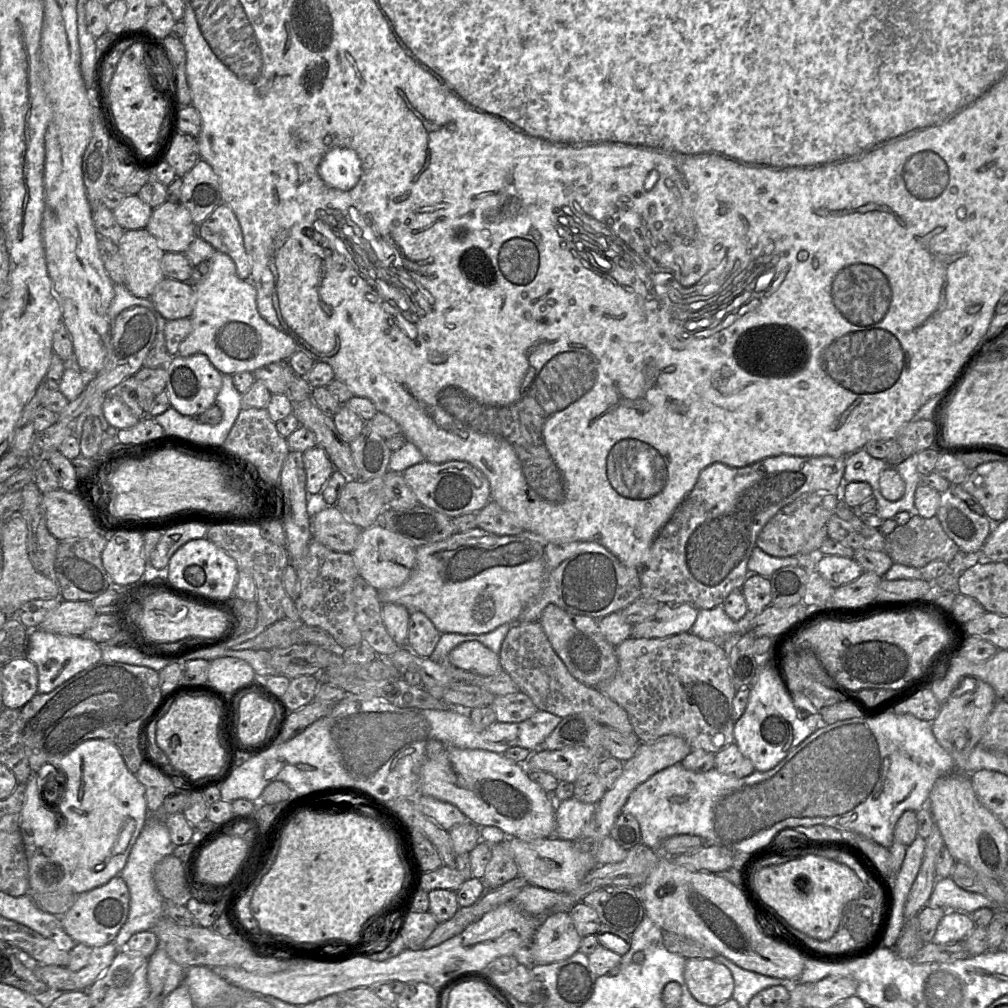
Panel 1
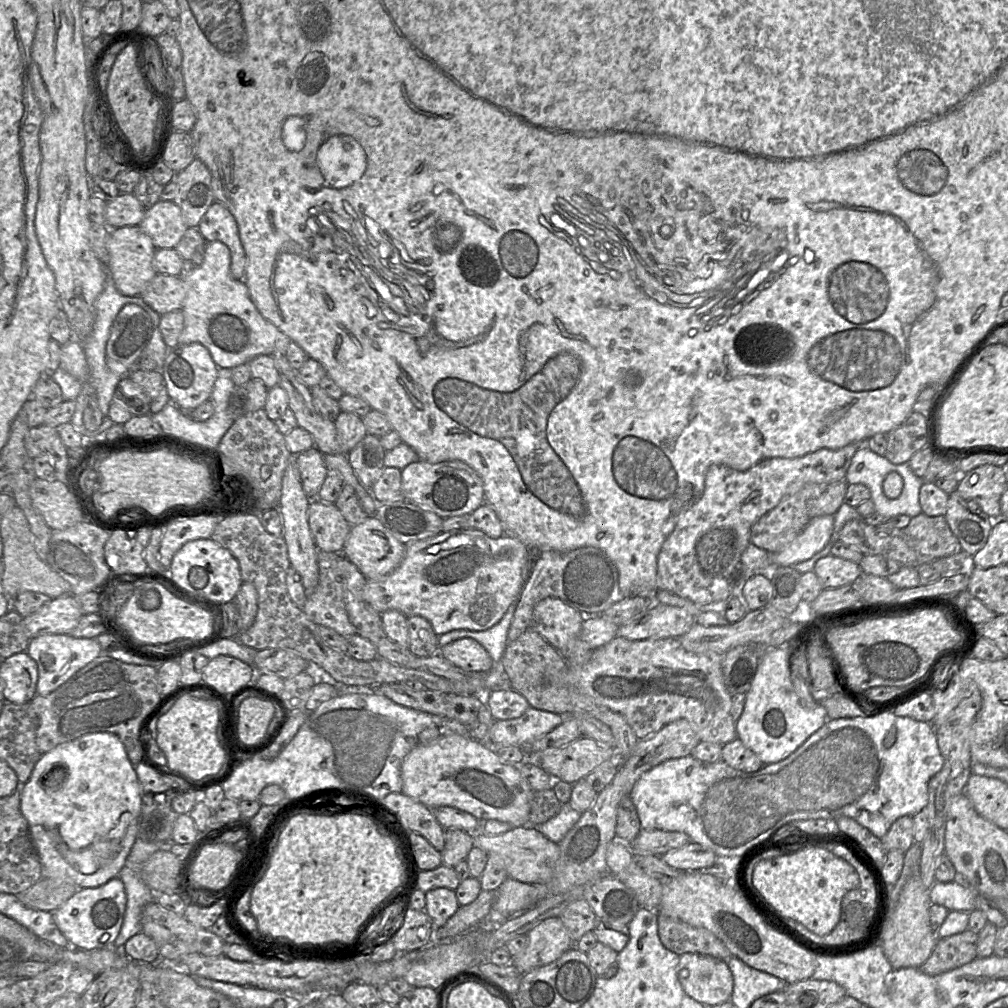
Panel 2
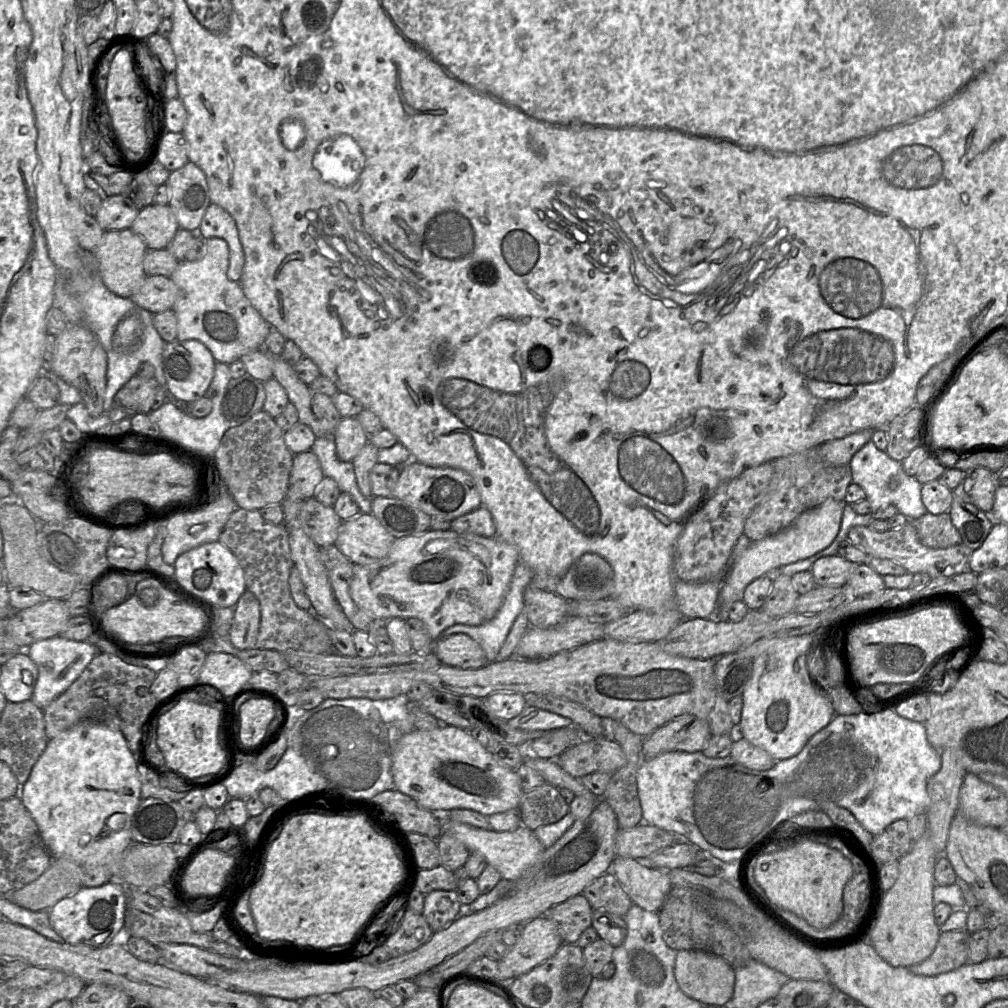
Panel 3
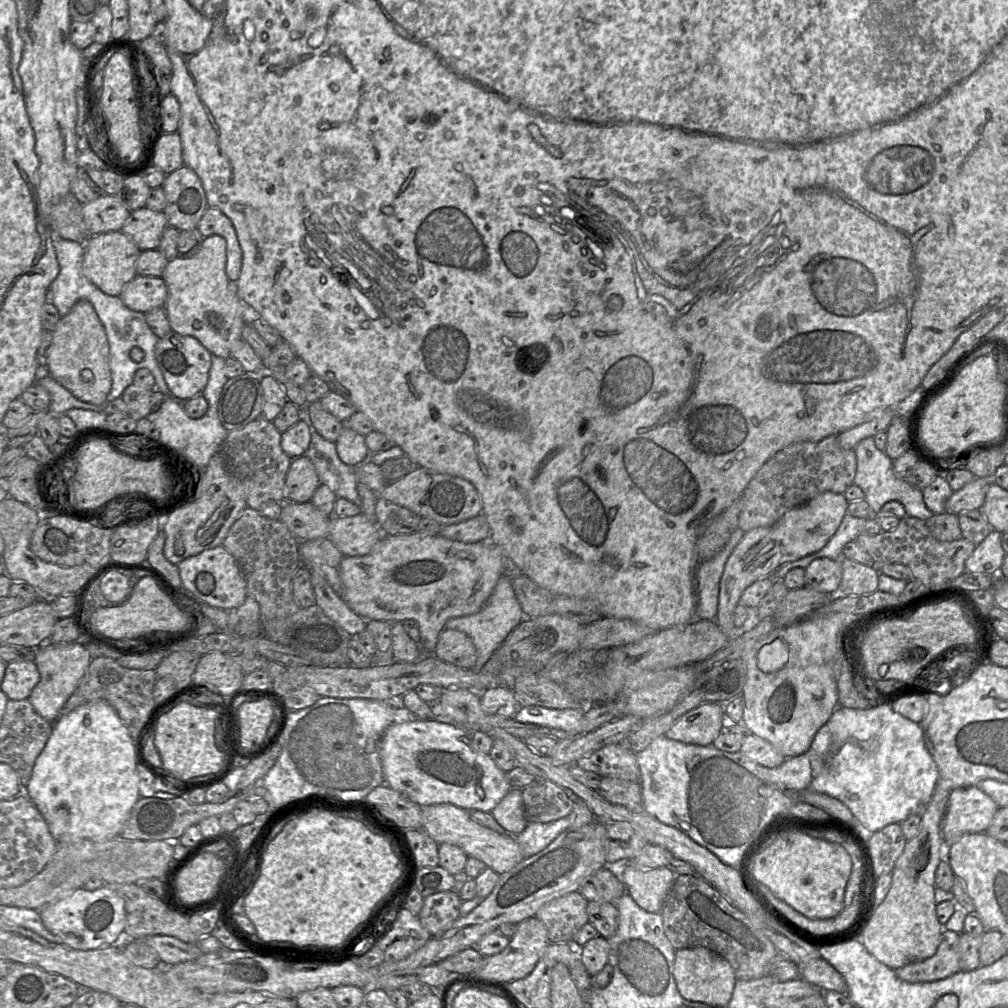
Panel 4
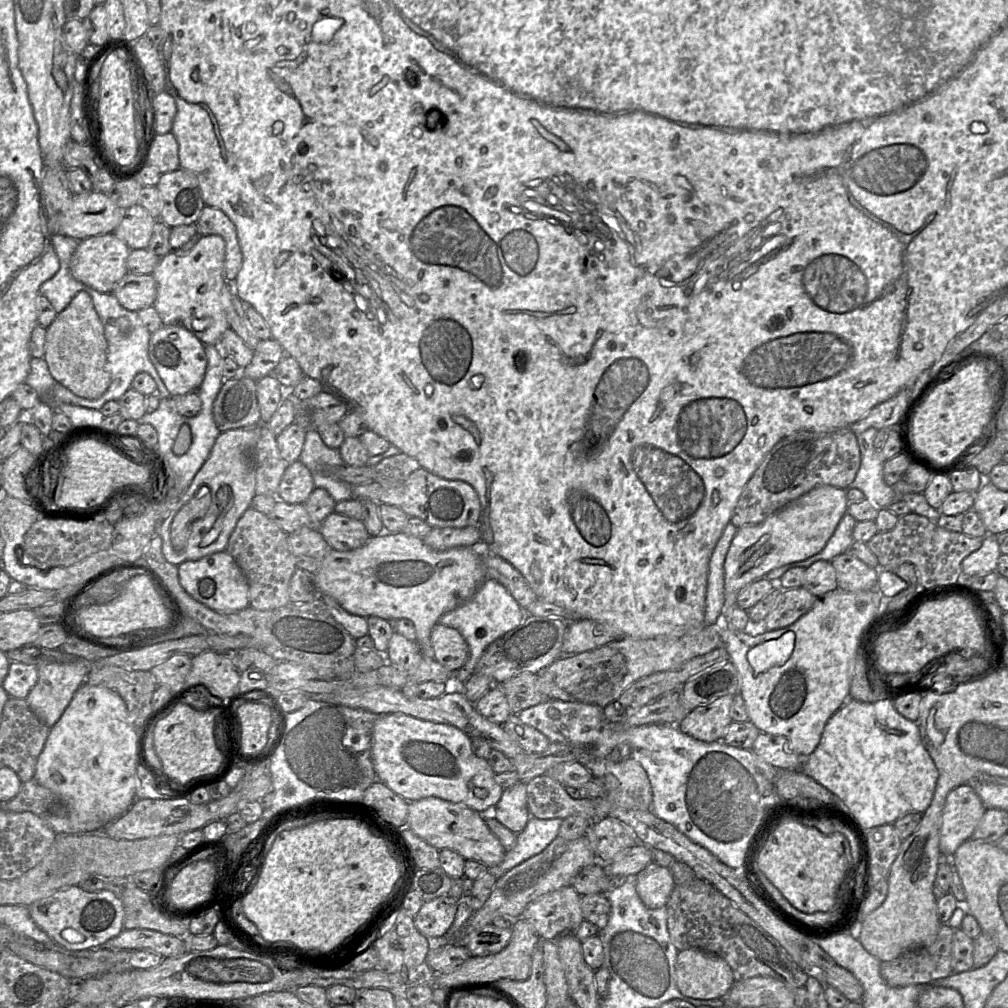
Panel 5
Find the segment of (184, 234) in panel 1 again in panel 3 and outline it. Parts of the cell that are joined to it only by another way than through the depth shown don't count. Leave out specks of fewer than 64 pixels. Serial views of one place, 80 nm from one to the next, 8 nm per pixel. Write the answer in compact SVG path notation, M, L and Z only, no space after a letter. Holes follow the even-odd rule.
M156 204L139 210L130 228L145 241L149 250L166 249L180 229L171 207Z

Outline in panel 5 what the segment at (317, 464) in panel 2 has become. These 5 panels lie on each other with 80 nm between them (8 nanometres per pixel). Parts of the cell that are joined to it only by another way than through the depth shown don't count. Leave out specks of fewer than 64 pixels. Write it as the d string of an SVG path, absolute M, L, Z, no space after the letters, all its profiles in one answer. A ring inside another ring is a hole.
M297 460L286 468L278 487L277 498L289 504L304 504L314 489L311 472Z

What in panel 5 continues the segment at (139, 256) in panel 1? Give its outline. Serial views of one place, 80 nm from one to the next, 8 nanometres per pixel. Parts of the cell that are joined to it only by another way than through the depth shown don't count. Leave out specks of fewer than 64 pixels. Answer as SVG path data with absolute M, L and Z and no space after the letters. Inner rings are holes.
M115 233L100 234L78 241L77 249L70 261L72 276L101 293L112 293L115 286L128 273L127 259L132 249Z

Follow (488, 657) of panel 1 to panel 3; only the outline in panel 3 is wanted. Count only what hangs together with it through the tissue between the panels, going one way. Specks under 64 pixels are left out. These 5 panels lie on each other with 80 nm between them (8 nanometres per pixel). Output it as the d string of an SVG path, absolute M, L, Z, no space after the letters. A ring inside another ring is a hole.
M462 633L439 638L433 652L442 664L461 669L478 669L488 663L482 647Z

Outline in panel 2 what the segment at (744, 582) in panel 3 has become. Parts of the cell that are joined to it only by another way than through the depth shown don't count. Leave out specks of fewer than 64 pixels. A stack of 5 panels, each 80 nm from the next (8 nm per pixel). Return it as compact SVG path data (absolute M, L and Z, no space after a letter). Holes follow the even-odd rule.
M834 515L814 518L787 547L771 554L775 566L794 566L824 549L834 528Z

